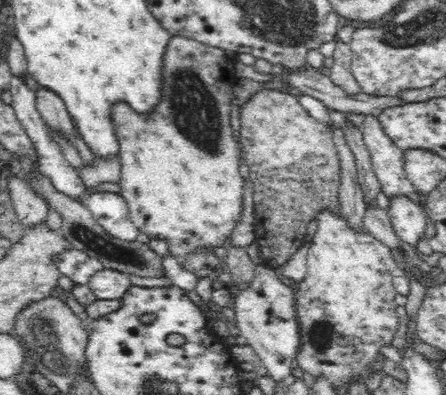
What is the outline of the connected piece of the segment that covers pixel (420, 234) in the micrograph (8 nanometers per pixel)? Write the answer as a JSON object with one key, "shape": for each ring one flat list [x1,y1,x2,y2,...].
{"shape":[[407,196,390,198,387,208,391,225,404,245,416,246,424,237,428,213,420,202,414,202]]}

